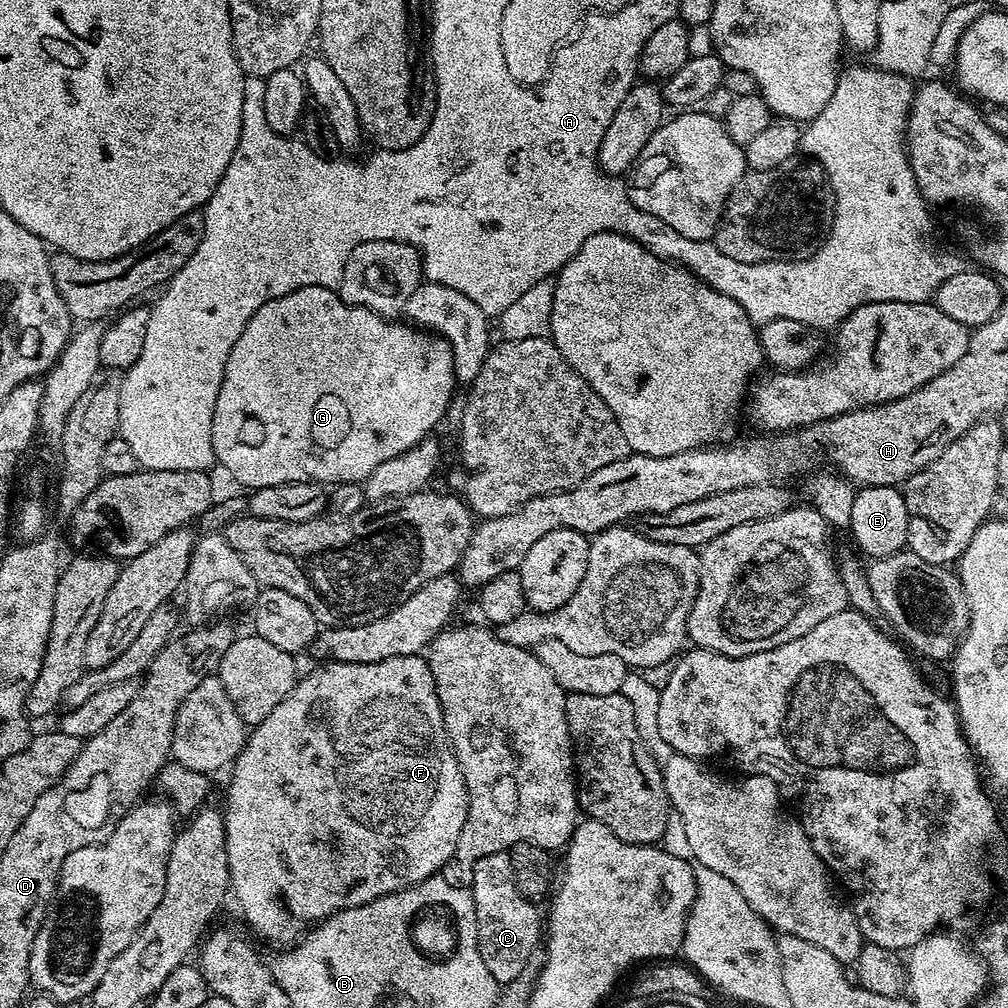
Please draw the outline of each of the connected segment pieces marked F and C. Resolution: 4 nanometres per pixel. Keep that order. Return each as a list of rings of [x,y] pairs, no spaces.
[[[423,655],[395,656],[394,658],[386,658],[385,660],[370,662],[369,664],[324,662],[316,667],[320,668],[314,669],[309,676],[301,675],[299,679],[297,679],[296,685],[290,690],[290,694],[286,694],[286,698],[282,698],[282,702],[278,702],[278,706],[274,706],[274,710],[270,710],[270,714],[247,733],[244,748],[237,754],[230,768],[232,781],[228,784],[228,801],[222,804],[224,829],[226,830],[226,854],[228,855],[228,878],[230,881],[231,895],[233,897],[236,895],[236,900],[240,903],[240,912],[244,915],[245,922],[248,923],[262,939],[269,940],[272,944],[284,944],[280,946],[295,945],[297,941],[305,935],[306,929],[309,926],[315,925],[317,922],[326,919],[327,916],[332,916],[344,908],[360,906],[366,902],[377,900],[382,896],[389,896],[392,892],[401,892],[404,888],[423,885],[423,880],[430,879],[448,859],[451,861],[453,857],[455,857],[458,838],[462,834],[462,826],[466,822],[466,814],[468,813],[468,791],[466,790],[466,782],[462,778],[462,770],[458,766],[452,745],[448,743],[448,733],[444,730],[444,715],[440,709],[440,699],[436,693],[432,671],[430,670],[427,659],[425,659]]]
[[[507,851],[486,854],[471,865],[470,891],[474,905],[474,935],[478,938],[478,954],[486,962],[486,970],[494,974],[497,984],[503,986],[514,982],[526,962],[542,944],[542,916],[536,913],[537,905],[518,890],[514,882],[514,870],[510,870]]]

